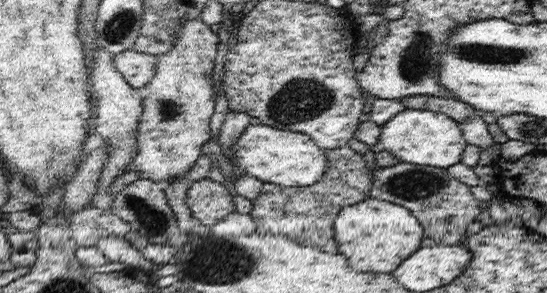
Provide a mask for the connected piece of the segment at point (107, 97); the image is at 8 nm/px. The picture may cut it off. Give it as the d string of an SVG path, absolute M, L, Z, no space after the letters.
M98 46L93 53L91 61L91 87L93 87L97 99L97 119L95 131L98 132L107 147L107 160L103 167L99 184L93 197L93 205L100 210L113 208L114 195L110 194L110 185L118 175L125 173L129 161L135 156L137 132L140 116L143 112L143 98L138 94L117 70L113 62L113 54L107 49Z

